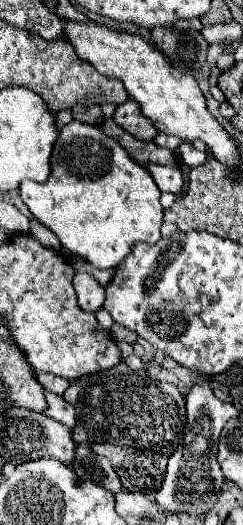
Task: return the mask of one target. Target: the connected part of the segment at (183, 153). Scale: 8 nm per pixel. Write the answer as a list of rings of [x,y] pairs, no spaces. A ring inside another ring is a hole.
[[[181,143],[175,151],[177,159],[187,165],[187,167],[199,167],[205,159],[207,159],[207,153],[205,151],[197,151],[191,143]]]

